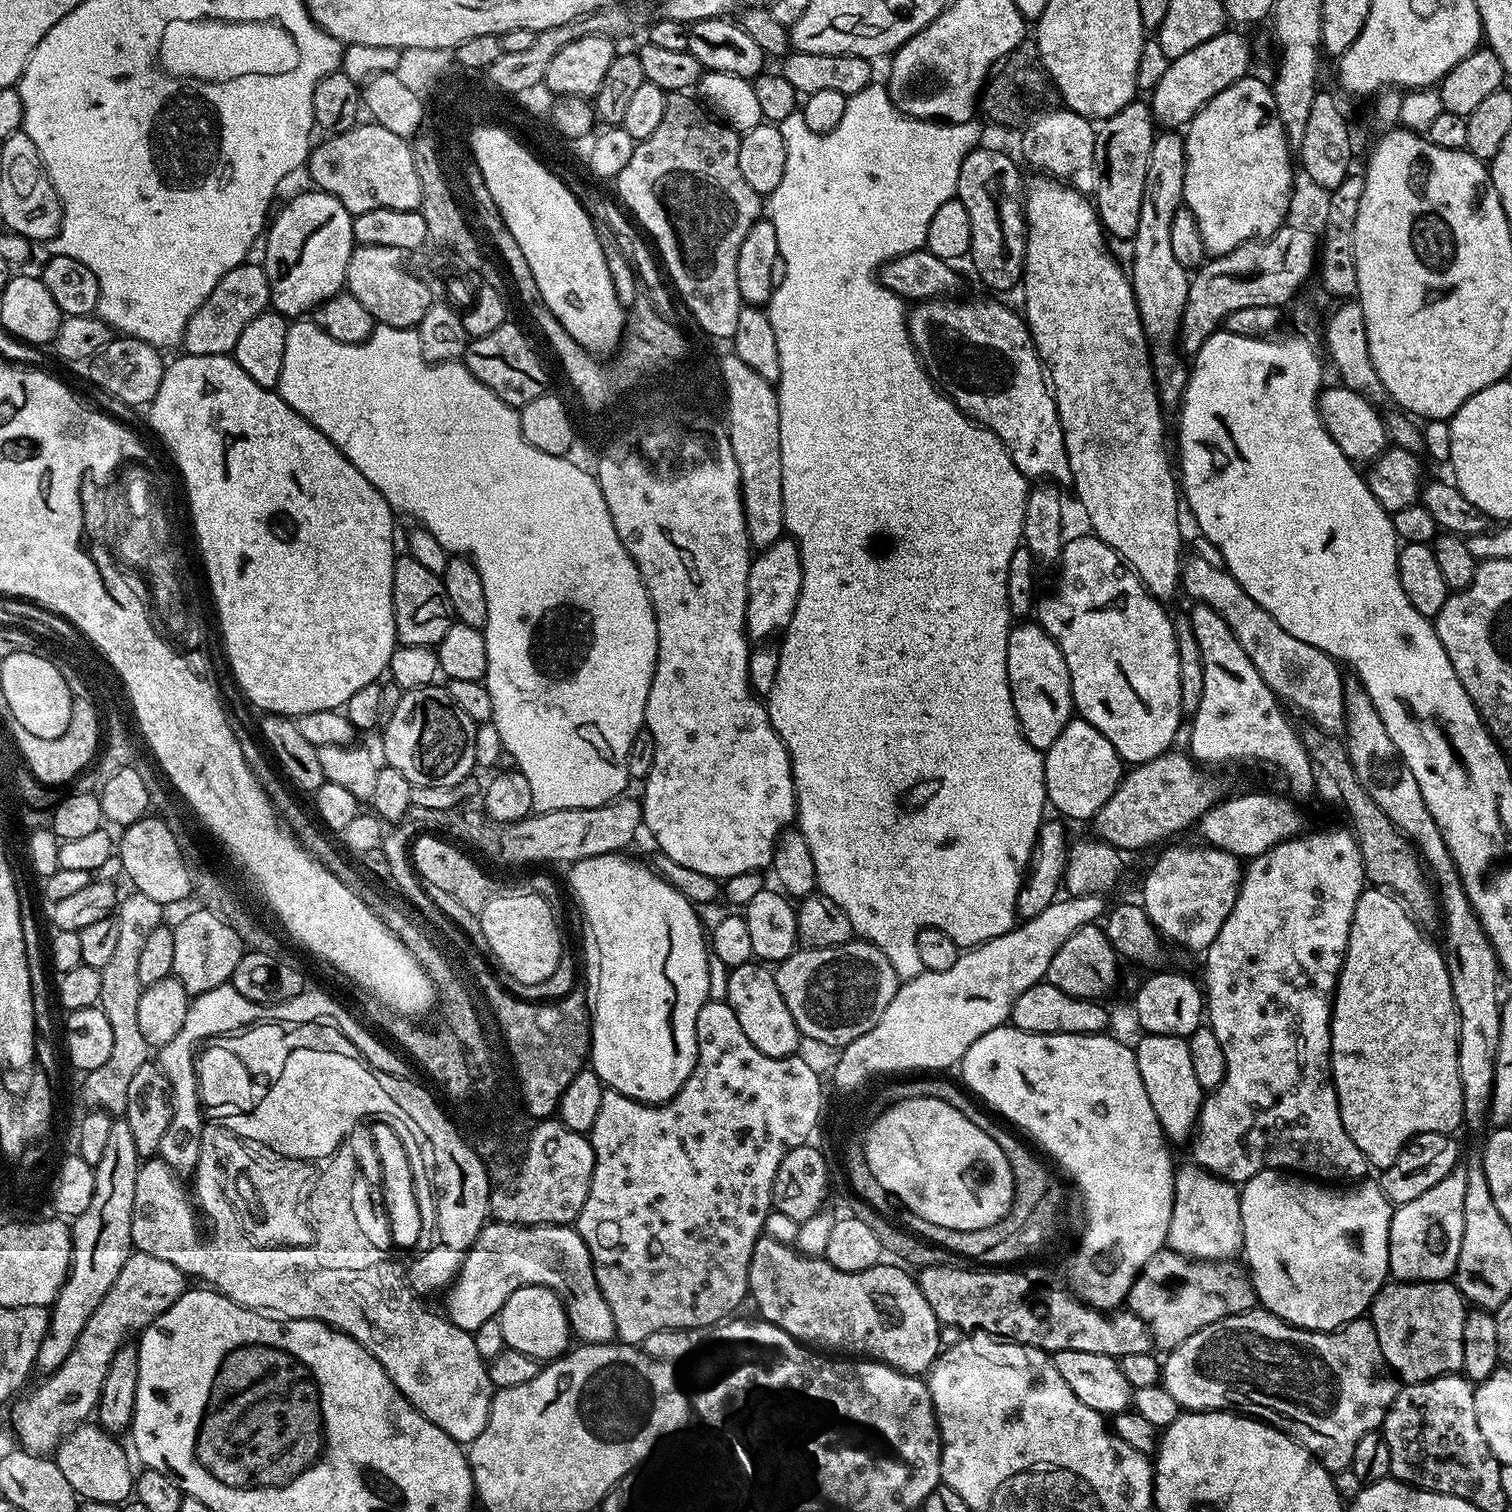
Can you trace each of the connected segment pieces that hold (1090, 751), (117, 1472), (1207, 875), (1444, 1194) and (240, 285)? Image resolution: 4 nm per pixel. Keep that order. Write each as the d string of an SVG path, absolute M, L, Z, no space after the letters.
M1073 718L1044 752L1044 791L1047 803L1051 807L1053 804L1061 812L1057 813L1069 821L1091 821L1096 812L1106 806L1125 771L1119 754L1105 736L1094 730L1090 722Z
M85 1422L79 1428L72 1429L55 1449L54 1459L58 1470L62 1470L66 1482L74 1486L80 1500L110 1502L114 1505L125 1503L134 1492L134 1471L124 1448L111 1432L92 1422Z
M1200 842L1195 843L1168 848L1153 862L1152 869L1149 870L1148 877L1144 880L1142 903L1150 922L1165 941L1173 940L1174 943L1181 944L1184 948L1207 950L1214 942L1214 938L1218 938L1222 930L1222 922L1226 922L1230 910L1234 910L1236 893L1240 890L1242 864L1229 852L1205 846Z
M1457 1168L1438 1186L1414 1202L1399 1205L1393 1211L1388 1239L1388 1270L1397 1281L1448 1280L1456 1271L1458 1250L1462 1250L1462 1201L1466 1198L1467 1171Z
M245 262L230 270L214 286L210 298L186 322L182 348L190 356L228 356L235 353L242 330L270 304L270 286L259 263Z

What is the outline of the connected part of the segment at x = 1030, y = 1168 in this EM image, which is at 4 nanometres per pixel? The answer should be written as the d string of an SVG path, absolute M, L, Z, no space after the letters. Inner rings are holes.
M1034 1154L1028 1160L1012 1160L1012 1156L1007 1158L1007 1161L1010 1162L1011 1173L1014 1174L1015 1178L1015 1200L1007 1215L993 1224L993 1226L984 1227L982 1230L949 1230L946 1226L937 1226L907 1210L901 1211L902 1214L898 1217L899 1223L908 1229L909 1232L913 1232L920 1236L921 1239L925 1239L929 1243L943 1248L947 1253L952 1254L954 1252L962 1256L976 1258L976 1260L983 1259L987 1251L998 1246L999 1243L1013 1235L1014 1232L1018 1231L1026 1223L1026 1219L1030 1217L1038 1200L1043 1198L1044 1194L1052 1186L1050 1174L1039 1160L1040 1158Z

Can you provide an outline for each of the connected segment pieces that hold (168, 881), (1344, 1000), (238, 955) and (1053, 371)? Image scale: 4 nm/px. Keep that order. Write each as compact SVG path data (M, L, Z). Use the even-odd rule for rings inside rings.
M149 814L121 832L124 833L118 836L118 854L122 858L124 876L132 879L131 887L135 891L146 894L146 898L154 898L154 902L162 906L176 904L193 895L191 874L183 865L174 834L167 829L164 820Z
M1375 886L1365 887L1358 898L1358 906L1354 906L1354 918L1350 926L1350 934L1348 935L1348 949L1344 955L1344 964L1340 968L1340 975L1336 977L1336 994L1332 1002L1332 1084L1336 1088L1336 1097L1338 1098L1338 1106L1342 1114L1342 1126L1346 1130L1346 1134L1350 1134L1350 1142L1354 1142L1354 1146L1358 1146L1358 1150L1362 1150L1362 1154L1367 1158L1369 1165L1373 1169L1383 1170L1390 1166L1390 1162L1394 1162L1394 1158L1398 1158L1398 1154L1404 1148L1409 1140L1413 1140L1415 1136L1421 1136L1427 1132L1446 1132L1455 1133L1456 1127L1464 1124L1464 1111L1462 1110L1462 1078L1458 1078L1458 1038L1460 1037L1459 1018L1456 1013L1454 994L1451 992L1451 976L1448 973L1448 961L1445 959L1445 953L1435 948L1430 941L1424 937L1425 929L1412 919L1407 908L1392 895L1391 892L1385 892L1382 888Z
M205 910L197 911L190 913L180 925L172 928L174 934L172 975L182 982L182 986L192 998L206 994L206 990L214 990L229 983L234 974L234 966L238 966L246 951L238 934L223 921L223 918L216 918L214 914Z
M1043 174L1033 175L1033 180L1027 181L1024 190L1024 222L1028 225L1028 241L1024 251L1024 274L1022 289L1024 288L1024 308L1022 315L1032 334L1032 341L1036 343L1036 350L1040 359L1046 365L1047 375L1050 377L1051 387L1056 397L1056 409L1060 425L1064 431L1064 445L1072 471L1071 487L1076 488L1076 496L1092 523L1091 531L1102 542L1106 542L1120 555L1120 559L1135 572L1151 596L1161 602L1168 602L1180 588L1180 508L1182 512L1182 496L1178 491L1178 480L1174 475L1174 468L1168 465L1168 452L1164 449L1164 416L1160 402L1160 393L1156 391L1156 378L1152 367L1152 357L1148 347L1148 340L1144 336L1144 328L1140 324L1140 315L1136 309L1136 299L1132 293L1132 282L1127 271L1124 272L1116 265L1114 257L1108 253L1104 245L1106 233L1100 227L1100 218L1096 215L1093 201L1087 195L1068 187L1067 184Z

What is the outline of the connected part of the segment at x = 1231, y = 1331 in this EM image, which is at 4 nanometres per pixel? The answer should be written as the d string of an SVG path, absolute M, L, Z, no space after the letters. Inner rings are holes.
M1253 1306L1246 1312L1239 1312L1233 1316L1222 1318L1186 1338L1176 1348L1167 1353L1168 1357L1163 1357L1160 1370L1160 1384L1166 1390L1166 1394L1174 1397L1174 1402L1180 1404L1181 1409L1189 1412L1235 1412L1242 1416L1252 1416L1255 1420L1262 1420L1266 1424L1274 1425L1279 1432L1285 1432L1293 1440L1308 1451L1311 1456L1316 1457L1322 1467L1329 1472L1340 1472L1344 1469L1351 1469L1354 1458L1354 1446L1358 1446L1358 1438L1362 1434L1377 1431L1383 1425L1386 1414L1390 1410L1390 1402L1394 1402L1398 1391L1398 1380L1391 1368L1388 1367L1386 1358L1382 1354L1382 1346L1378 1346L1378 1334L1374 1330L1371 1319L1361 1318L1351 1320L1348 1324L1337 1328L1335 1332L1315 1332L1299 1328L1293 1324L1288 1324L1282 1318L1278 1318L1274 1313L1269 1312L1263 1306Z

